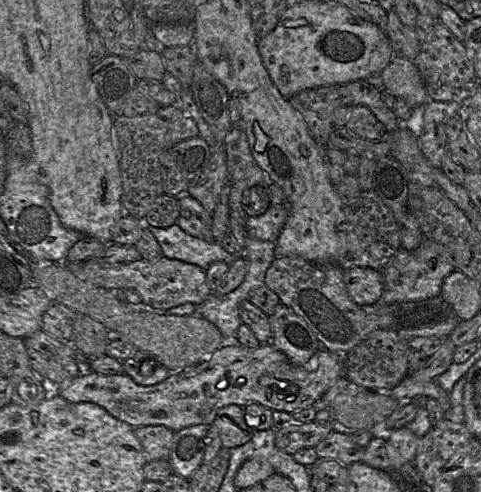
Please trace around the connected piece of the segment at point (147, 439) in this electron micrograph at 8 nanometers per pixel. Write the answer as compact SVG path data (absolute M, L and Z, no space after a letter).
M165 426L134 428L134 434L142 445L147 462L169 460L174 433Z

